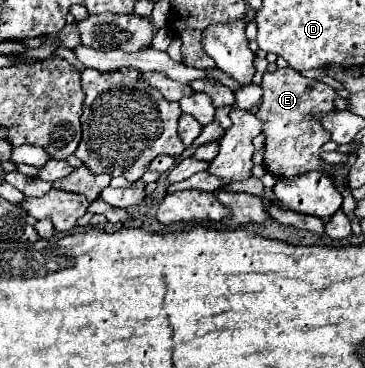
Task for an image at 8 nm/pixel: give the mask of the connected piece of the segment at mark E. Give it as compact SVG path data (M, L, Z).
M278 68L276 72L266 72L262 78L262 104L258 110L258 118L262 122L264 140L264 166L270 174L278 178L292 178L298 174L306 174L310 170L318 170L326 176L332 176L332 166L320 160L322 144L326 144L328 132L316 122L316 114L324 114L334 110L334 88L326 86L324 82L316 82L304 78L294 68Z

